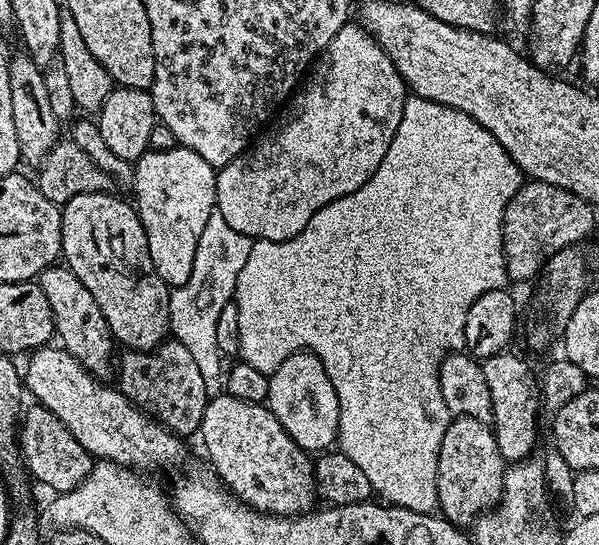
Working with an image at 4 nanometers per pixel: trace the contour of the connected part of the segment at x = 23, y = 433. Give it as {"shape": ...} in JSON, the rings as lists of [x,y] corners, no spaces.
{"shape":[[[32,402],[25,407],[20,422],[20,452],[24,456],[24,464],[33,481],[53,488],[59,494],[74,490],[83,484],[90,474],[94,457],[70,434],[70,430],[53,412],[42,405]]]}

